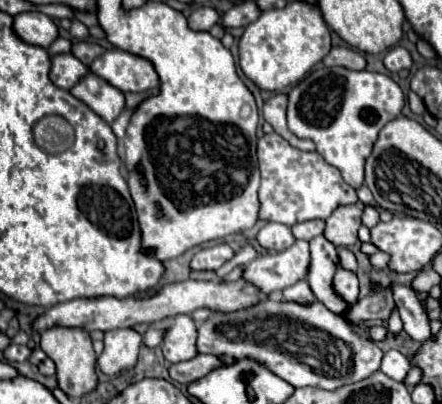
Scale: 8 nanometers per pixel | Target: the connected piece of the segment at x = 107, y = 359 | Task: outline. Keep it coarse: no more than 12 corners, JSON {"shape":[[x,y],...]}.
{"shape":[[131,329],[105,333],[97,359],[105,375],[137,365],[141,335]]}

